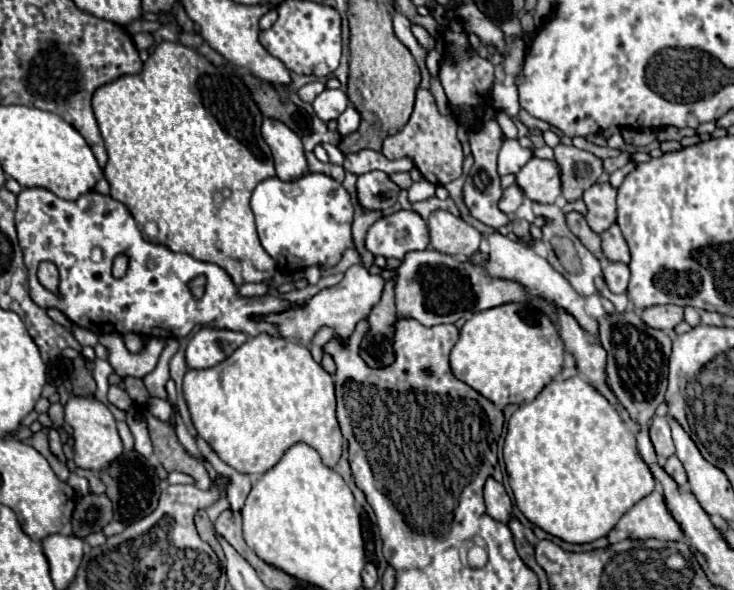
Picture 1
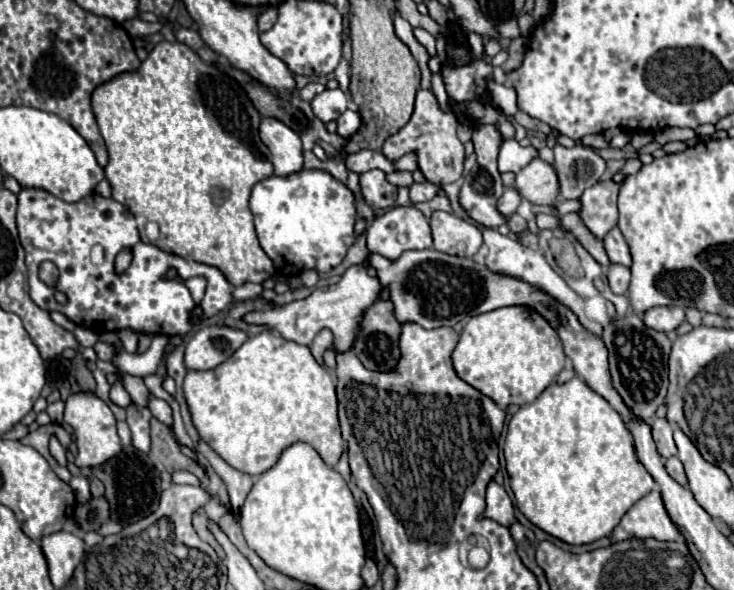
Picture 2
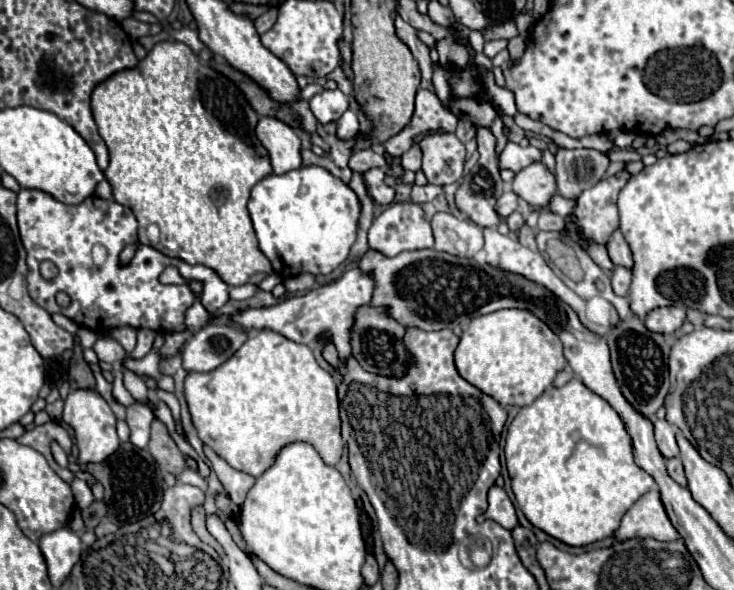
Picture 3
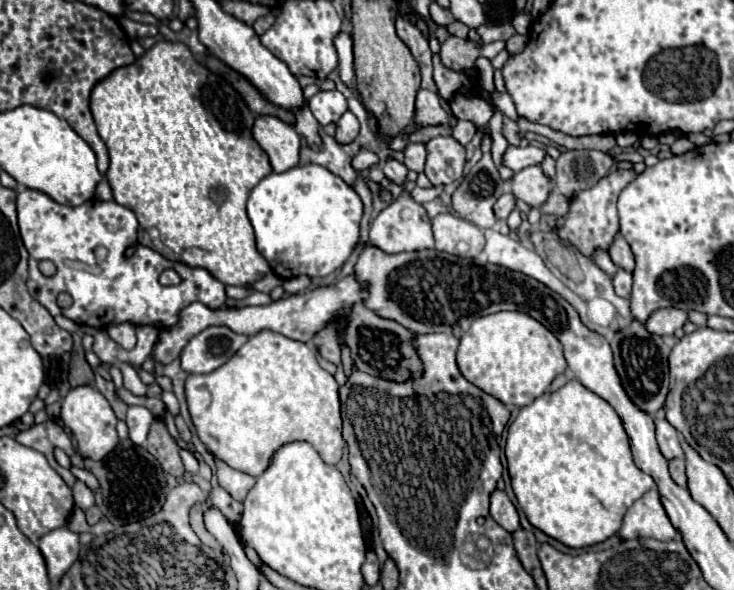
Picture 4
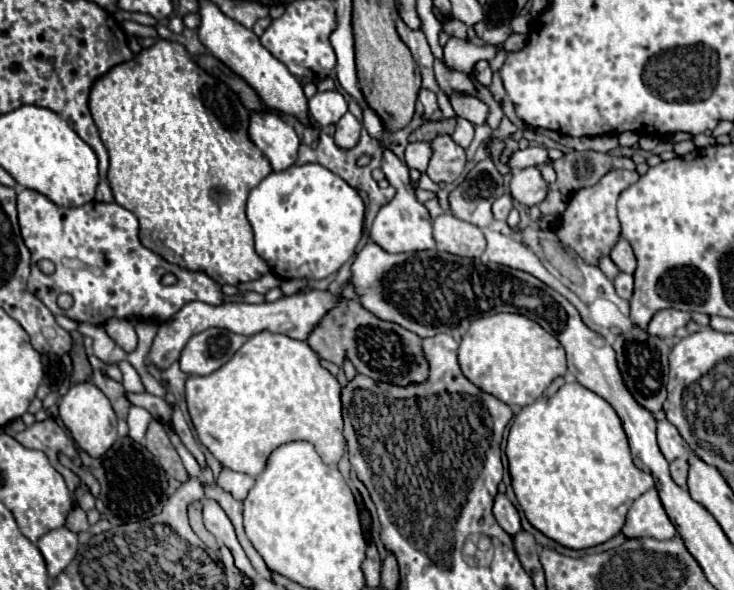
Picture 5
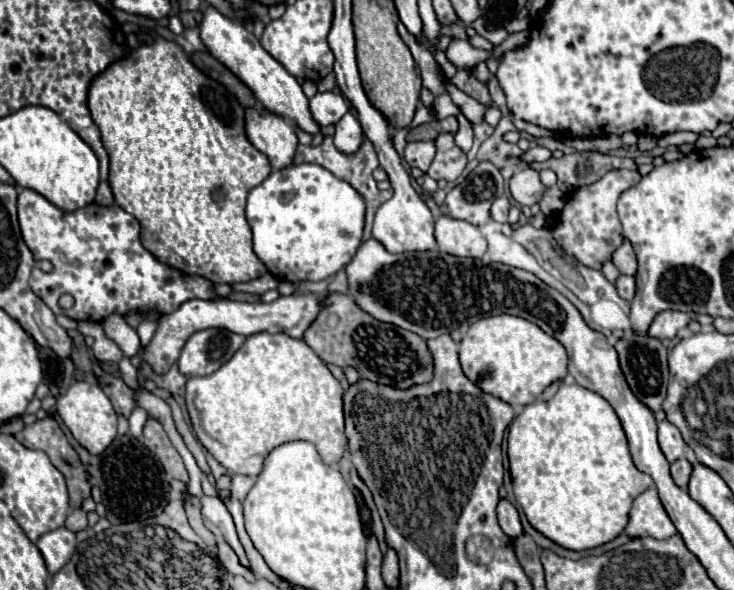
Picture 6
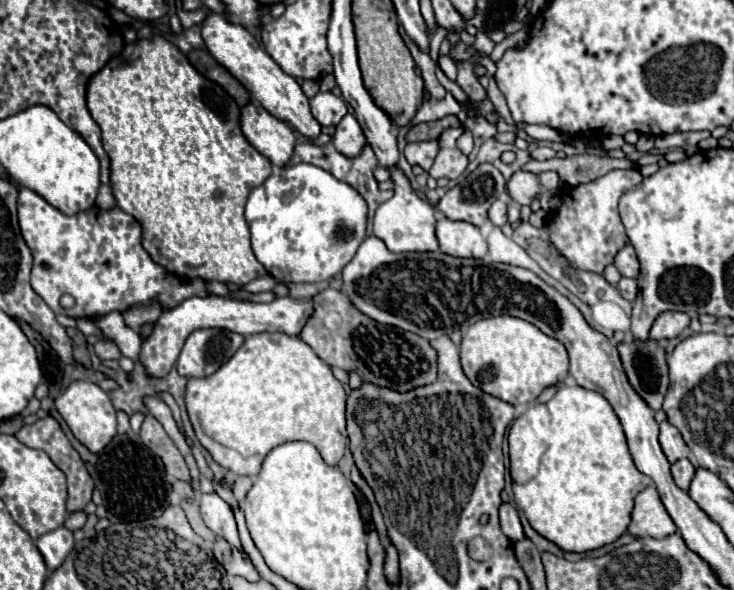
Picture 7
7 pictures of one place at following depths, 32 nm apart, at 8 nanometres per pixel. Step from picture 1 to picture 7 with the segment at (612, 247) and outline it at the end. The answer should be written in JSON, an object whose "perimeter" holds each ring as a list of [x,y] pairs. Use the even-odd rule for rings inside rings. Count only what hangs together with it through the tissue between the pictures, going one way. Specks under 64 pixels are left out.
{"perimeter":[[[626,244],[626,248],[622,248],[618,254],[616,254],[616,260],[614,260],[614,266],[620,270],[622,276],[626,278],[638,278],[640,276],[640,262],[636,258],[636,252],[632,248],[632,244]]]}

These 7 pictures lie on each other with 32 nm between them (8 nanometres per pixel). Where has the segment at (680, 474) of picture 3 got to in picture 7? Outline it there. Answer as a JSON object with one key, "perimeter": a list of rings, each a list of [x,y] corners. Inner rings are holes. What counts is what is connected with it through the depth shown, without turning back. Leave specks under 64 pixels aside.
{"perimeter":[[[682,458],[676,464],[672,464],[672,478],[674,478],[676,486],[682,488],[684,492],[688,492],[688,486],[690,486],[694,474],[696,474],[696,468],[688,458]]]}

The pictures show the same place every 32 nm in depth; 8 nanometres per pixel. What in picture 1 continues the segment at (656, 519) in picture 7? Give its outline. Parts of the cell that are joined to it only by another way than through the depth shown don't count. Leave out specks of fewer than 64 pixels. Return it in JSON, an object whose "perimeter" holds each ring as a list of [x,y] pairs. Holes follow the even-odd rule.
{"perimeter":[[[654,490],[636,502],[612,528],[608,540],[620,542],[626,538],[656,538],[656,540],[682,540],[684,534],[672,514],[666,510],[664,496]]]}

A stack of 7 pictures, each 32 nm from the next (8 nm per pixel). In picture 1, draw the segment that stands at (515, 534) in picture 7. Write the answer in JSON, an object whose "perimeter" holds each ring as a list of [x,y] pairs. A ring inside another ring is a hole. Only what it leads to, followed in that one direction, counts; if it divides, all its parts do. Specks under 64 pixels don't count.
{"perimeter":[[[488,478],[484,486],[484,500],[486,500],[488,516],[492,516],[494,520],[500,520],[502,524],[508,524],[508,520],[512,518],[512,502],[504,486],[494,478]]]}

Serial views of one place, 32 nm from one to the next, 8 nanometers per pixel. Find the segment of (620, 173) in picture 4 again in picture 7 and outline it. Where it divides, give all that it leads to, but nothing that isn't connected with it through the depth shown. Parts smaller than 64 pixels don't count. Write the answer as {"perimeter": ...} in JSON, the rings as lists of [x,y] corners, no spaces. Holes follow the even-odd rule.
{"perimeter":[[[610,170],[588,184],[578,184],[562,192],[562,204],[558,210],[548,214],[546,230],[554,248],[568,260],[568,264],[572,264],[572,268],[602,274],[608,264],[614,264],[616,252],[620,252],[620,248],[628,242],[618,214],[618,200],[624,192],[640,186],[642,180],[644,178],[638,170]]]}

